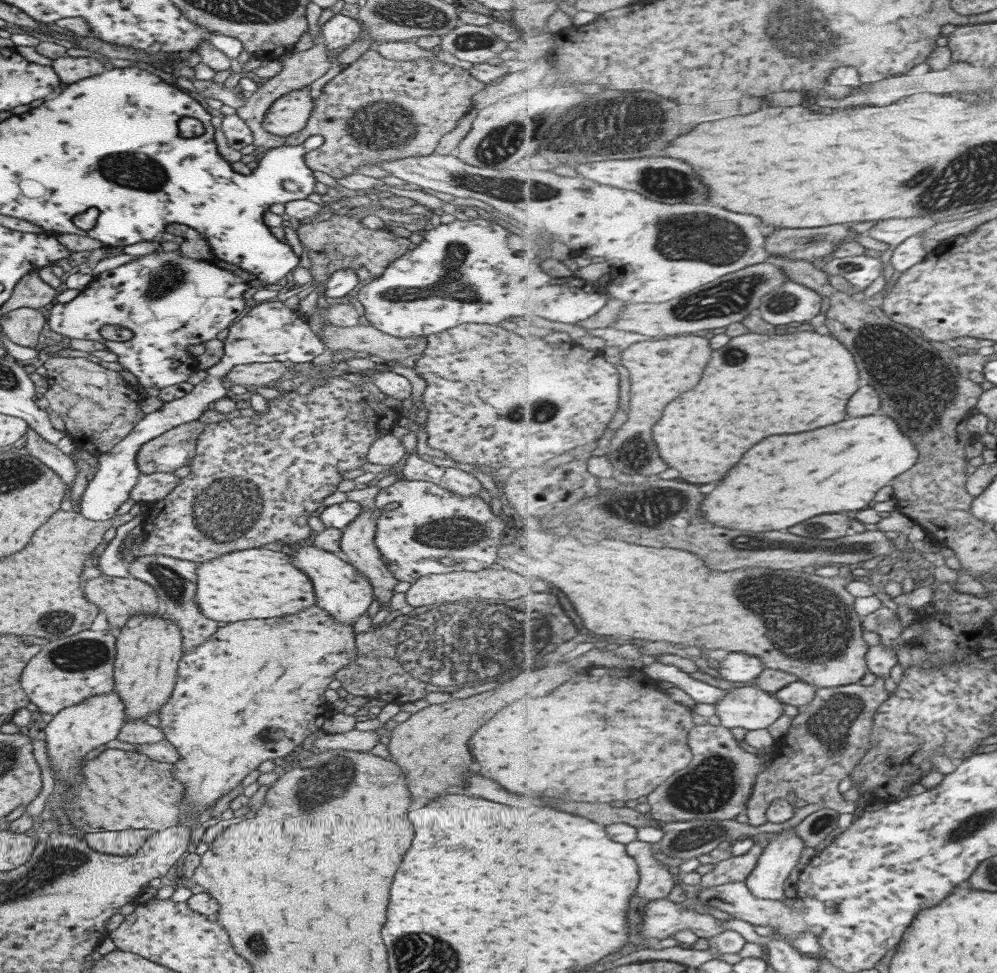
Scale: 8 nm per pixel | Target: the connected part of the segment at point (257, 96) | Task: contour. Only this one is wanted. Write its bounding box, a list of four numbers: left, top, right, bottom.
[235,41,335,150]

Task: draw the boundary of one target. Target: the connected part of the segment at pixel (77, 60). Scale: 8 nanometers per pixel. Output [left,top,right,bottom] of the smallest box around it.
[51,55,104,85]

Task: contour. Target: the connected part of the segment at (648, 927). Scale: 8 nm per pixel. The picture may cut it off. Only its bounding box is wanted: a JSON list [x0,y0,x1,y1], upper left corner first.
[640,899,727,940]

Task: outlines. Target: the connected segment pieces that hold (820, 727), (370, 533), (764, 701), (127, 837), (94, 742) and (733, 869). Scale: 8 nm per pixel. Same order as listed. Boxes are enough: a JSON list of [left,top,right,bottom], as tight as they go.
[[746,677,889,824],[339,508,397,608],[715,686,784,731],[83,829,149,856],[39,690,124,818],[695,844,764,889]]

